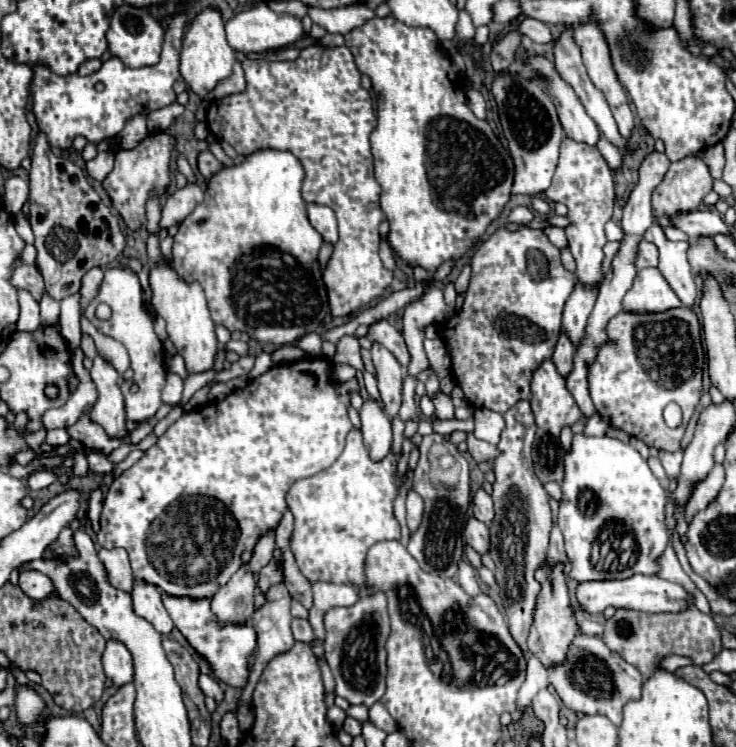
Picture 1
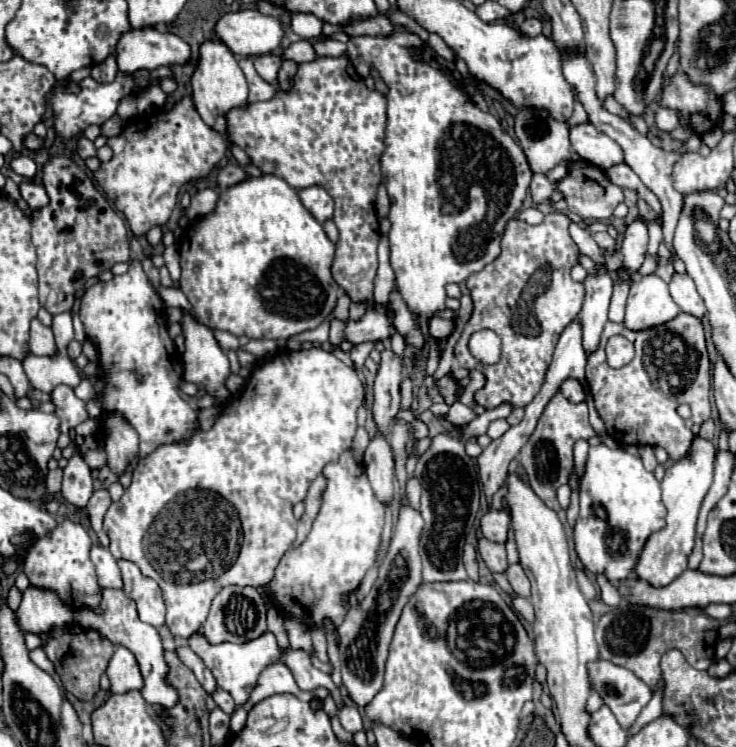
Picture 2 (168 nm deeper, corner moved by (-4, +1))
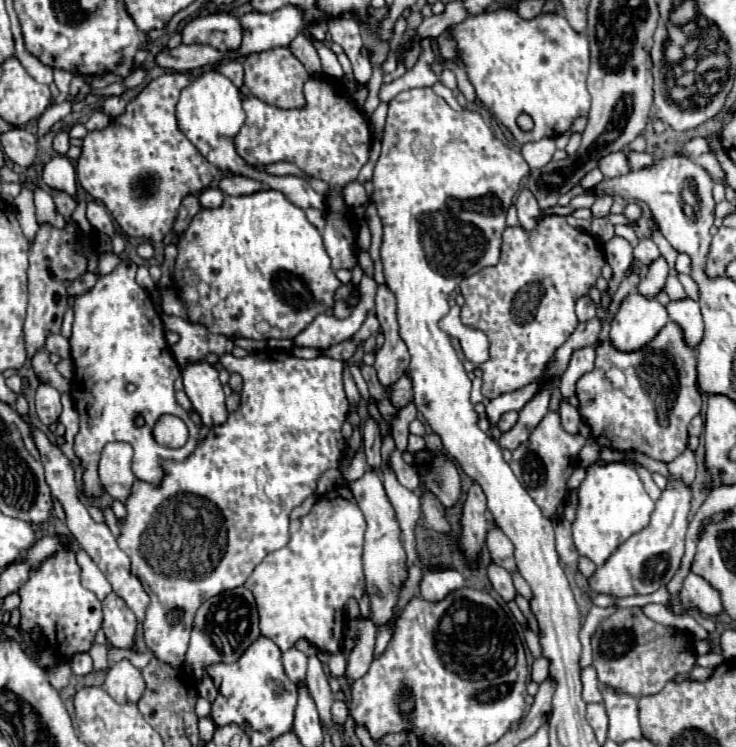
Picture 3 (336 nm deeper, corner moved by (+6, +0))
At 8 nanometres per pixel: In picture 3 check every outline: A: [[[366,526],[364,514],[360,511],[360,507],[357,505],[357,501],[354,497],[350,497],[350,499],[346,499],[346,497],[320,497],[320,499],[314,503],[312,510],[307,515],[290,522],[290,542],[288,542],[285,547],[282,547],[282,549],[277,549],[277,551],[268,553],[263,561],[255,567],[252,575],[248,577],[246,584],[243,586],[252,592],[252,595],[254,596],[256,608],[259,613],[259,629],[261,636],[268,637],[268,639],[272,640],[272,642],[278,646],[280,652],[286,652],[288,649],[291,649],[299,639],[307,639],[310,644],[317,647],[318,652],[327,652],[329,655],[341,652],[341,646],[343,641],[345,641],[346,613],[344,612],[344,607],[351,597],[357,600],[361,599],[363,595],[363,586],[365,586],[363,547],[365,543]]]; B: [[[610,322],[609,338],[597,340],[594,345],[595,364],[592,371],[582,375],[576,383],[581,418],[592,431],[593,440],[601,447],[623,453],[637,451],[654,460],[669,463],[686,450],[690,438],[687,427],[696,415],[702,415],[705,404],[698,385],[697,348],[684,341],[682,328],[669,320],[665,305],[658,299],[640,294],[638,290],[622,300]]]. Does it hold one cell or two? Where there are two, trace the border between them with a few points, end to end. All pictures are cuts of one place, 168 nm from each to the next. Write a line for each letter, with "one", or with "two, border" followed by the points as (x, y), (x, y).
A: one
B: two, border (669, 320), (649, 341), (637, 349), (629, 351), (620, 349), (607, 339)

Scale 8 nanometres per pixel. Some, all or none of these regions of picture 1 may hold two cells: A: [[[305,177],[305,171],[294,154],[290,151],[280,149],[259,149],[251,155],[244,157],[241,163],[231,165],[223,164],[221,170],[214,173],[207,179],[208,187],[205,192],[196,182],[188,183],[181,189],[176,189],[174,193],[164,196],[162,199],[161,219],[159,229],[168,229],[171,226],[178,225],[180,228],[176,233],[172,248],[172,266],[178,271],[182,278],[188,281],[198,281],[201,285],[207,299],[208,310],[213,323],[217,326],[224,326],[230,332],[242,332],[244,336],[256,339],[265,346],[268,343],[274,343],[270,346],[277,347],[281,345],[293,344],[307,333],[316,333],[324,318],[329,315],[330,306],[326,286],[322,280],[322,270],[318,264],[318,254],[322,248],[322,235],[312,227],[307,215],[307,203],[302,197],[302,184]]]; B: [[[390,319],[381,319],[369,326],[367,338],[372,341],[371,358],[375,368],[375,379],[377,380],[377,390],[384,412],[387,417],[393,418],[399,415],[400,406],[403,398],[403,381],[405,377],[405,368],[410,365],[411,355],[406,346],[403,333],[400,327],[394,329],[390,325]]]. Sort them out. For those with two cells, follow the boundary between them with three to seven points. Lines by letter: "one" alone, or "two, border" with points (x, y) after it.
A: two, border (205, 192), (202, 199), (179, 225)
B: two, border (372, 341), (376, 340), (381, 344), (404, 368)

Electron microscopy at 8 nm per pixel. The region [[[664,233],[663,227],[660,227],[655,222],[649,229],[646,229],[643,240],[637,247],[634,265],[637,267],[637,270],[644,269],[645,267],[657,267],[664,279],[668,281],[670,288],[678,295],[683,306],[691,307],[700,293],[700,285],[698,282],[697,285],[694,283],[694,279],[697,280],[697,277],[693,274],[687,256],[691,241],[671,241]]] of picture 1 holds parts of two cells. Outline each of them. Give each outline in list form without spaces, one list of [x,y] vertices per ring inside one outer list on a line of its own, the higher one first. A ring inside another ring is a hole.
[[[655,222],[646,229],[643,240],[658,248],[659,263],[657,269],[668,281],[670,288],[678,295],[683,306],[691,307],[700,293],[700,285],[693,274],[687,256],[691,241],[671,241],[664,235],[663,227]]]
[[[642,240],[637,247],[637,256],[634,262],[637,270],[645,267],[657,267],[659,263],[658,248],[654,244]]]

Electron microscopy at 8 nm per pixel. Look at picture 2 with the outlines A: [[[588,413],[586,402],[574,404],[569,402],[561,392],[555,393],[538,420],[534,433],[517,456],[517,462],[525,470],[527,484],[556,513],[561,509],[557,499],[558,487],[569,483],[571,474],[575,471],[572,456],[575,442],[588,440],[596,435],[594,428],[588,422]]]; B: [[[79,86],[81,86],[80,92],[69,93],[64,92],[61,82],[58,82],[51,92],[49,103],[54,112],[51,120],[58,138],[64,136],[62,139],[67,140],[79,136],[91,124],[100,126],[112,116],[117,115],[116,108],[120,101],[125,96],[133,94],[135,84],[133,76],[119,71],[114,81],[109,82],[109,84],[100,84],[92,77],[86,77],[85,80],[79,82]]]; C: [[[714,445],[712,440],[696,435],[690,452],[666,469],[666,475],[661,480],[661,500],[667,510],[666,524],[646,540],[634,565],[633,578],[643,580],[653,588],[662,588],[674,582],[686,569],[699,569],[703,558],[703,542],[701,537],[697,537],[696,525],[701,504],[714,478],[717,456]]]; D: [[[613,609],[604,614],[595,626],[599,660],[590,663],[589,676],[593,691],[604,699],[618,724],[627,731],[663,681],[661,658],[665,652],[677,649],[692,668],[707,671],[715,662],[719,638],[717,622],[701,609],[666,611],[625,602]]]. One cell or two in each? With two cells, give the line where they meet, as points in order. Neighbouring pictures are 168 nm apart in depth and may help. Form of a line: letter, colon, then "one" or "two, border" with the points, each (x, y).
A: one
B: one
C: two, border (697, 537), (694, 540), (693, 549), (688, 556), (687, 566), (689, 568)
D: two, border (599, 659), (606, 659), (626, 667), (652, 691)

